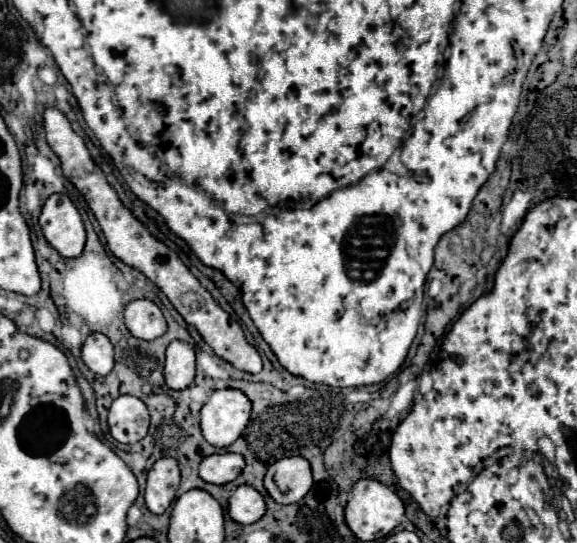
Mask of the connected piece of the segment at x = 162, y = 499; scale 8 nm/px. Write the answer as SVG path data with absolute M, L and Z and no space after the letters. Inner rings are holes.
M161 457L147 473L145 503L149 511L163 513L175 499L179 487L179 465L173 457Z

